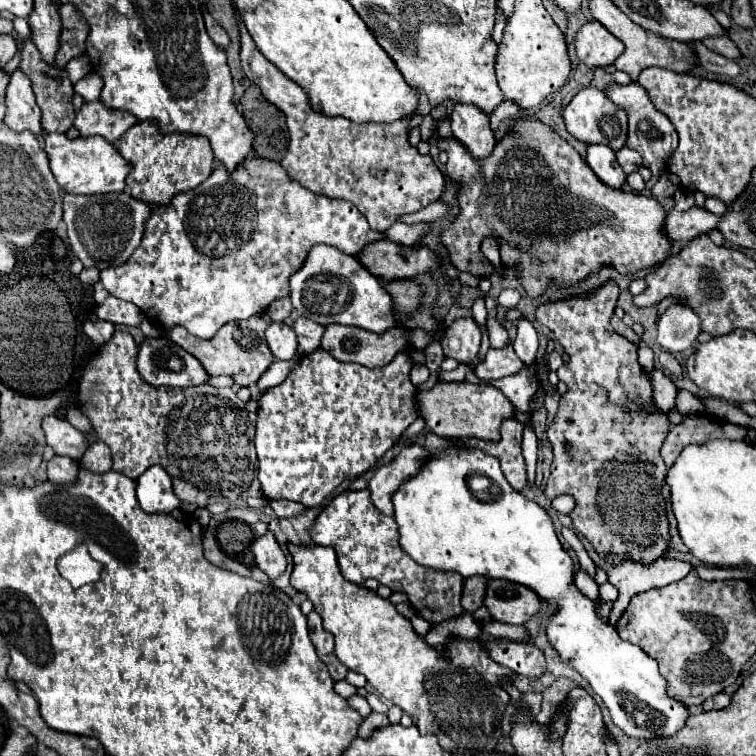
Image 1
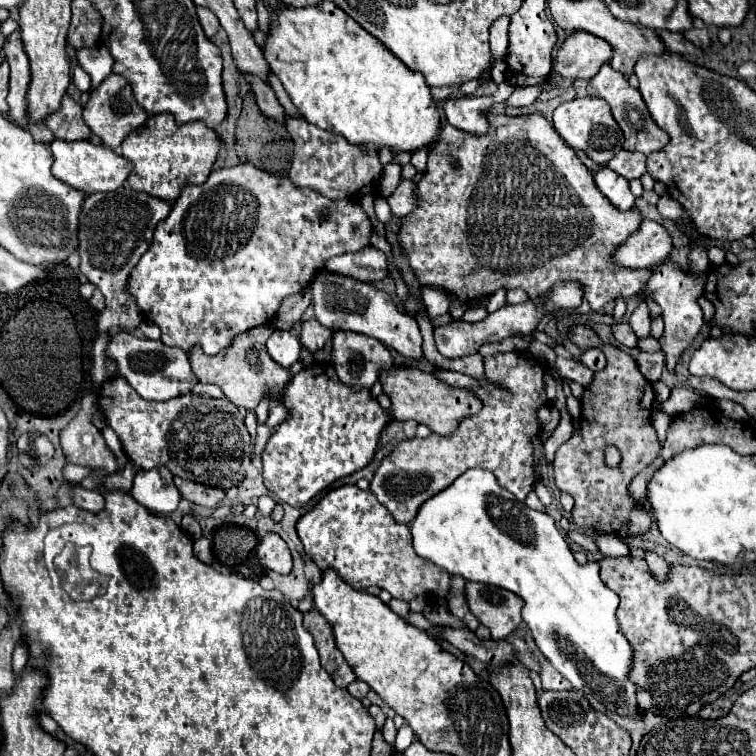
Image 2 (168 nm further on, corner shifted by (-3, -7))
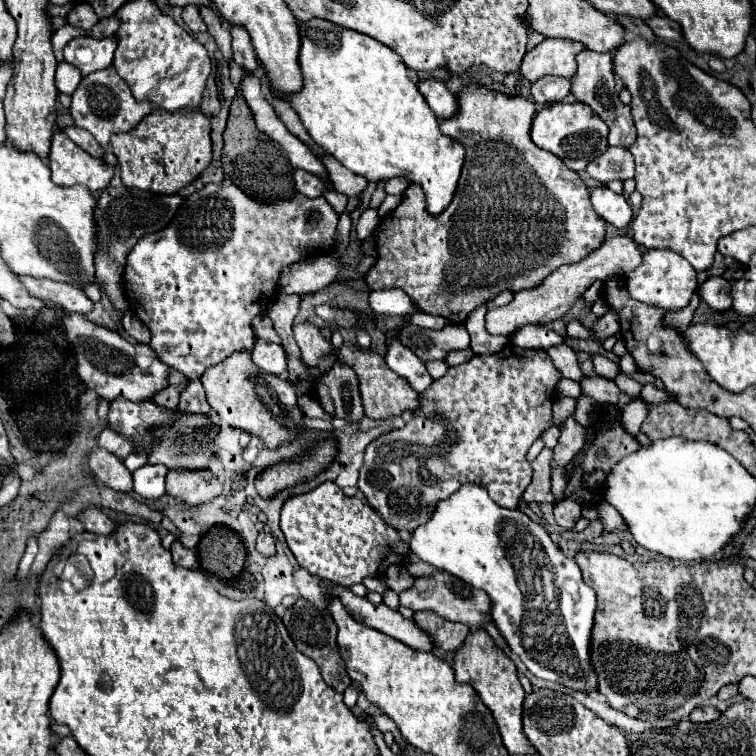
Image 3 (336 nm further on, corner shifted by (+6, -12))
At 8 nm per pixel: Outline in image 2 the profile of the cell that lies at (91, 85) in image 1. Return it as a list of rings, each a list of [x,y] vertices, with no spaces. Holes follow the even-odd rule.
[[[103,43],[79,49],[77,63],[91,75],[93,87],[97,87],[97,83],[101,83],[113,69],[113,57],[109,55],[109,49]]]

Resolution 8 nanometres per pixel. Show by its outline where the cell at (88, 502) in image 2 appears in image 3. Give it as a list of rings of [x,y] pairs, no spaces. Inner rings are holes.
[[[88,506],[84,508],[80,514],[78,514],[78,520],[80,524],[88,530],[88,532],[94,532],[94,534],[102,534],[102,536],[108,536],[114,532],[114,522],[96,506]]]

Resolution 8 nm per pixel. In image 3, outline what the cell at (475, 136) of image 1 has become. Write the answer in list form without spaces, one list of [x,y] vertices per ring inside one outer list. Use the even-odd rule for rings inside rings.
[[[426,80],[418,84],[422,96],[426,98],[428,106],[434,110],[434,114],[440,120],[450,120],[452,116],[458,114],[458,102],[456,96],[448,92],[448,88],[442,82],[436,80]]]

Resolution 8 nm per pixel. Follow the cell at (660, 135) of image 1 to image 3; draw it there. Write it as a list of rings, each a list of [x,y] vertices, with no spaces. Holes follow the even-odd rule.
[[[584,50],[584,52],[580,52],[580,56],[576,56],[576,62],[578,62],[578,72],[572,80],[572,94],[576,96],[578,102],[588,104],[606,122],[606,126],[610,128],[608,144],[620,146],[620,148],[630,148],[632,144],[636,144],[638,136],[636,136],[630,106],[622,104],[618,98],[618,92],[616,92],[612,54],[598,54],[592,50]]]

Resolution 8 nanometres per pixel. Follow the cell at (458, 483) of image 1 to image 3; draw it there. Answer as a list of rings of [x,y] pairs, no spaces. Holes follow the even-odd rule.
[[[470,482],[464,484],[450,498],[438,502],[432,518],[412,532],[410,548],[420,560],[464,580],[474,588],[482,588],[490,596],[492,618],[498,630],[508,640],[512,652],[520,656],[520,660],[534,676],[562,684],[574,692],[598,692],[598,672],[590,658],[594,614],[598,604],[596,592],[584,582],[578,564],[566,558],[550,540],[550,534],[542,526],[534,524],[524,512],[500,508],[494,500],[490,500],[482,484]],[[518,566],[524,568],[522,574],[518,572]],[[542,566],[546,570],[542,570]],[[542,576],[556,576],[556,602],[546,602],[542,590],[544,584],[540,580]]]

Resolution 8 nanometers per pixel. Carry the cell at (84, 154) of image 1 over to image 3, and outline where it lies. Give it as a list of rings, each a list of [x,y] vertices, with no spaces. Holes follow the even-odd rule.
[[[60,130],[52,136],[48,166],[52,170],[52,182],[58,186],[84,184],[90,192],[108,188],[114,178],[114,166],[106,164],[102,158],[94,158],[82,148],[78,148]]]

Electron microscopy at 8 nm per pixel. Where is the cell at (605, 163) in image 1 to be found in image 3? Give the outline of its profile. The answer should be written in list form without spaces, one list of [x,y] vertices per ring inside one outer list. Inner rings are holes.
[[[608,186],[594,188],[590,194],[590,202],[594,206],[594,212],[618,230],[626,228],[632,220],[632,210],[626,198],[622,194],[614,194]]]

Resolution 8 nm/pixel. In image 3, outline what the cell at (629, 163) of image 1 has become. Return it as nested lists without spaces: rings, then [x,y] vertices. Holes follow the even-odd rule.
[[[610,146],[602,156],[588,164],[586,172],[600,184],[608,184],[612,180],[624,182],[628,178],[634,178],[634,160],[628,150]]]

